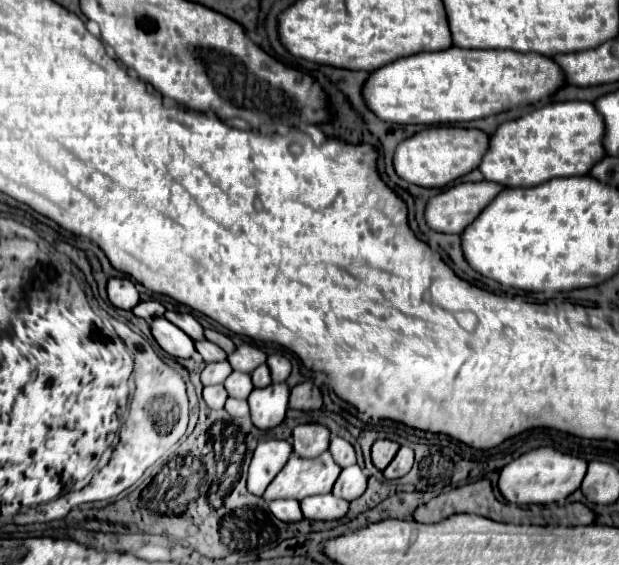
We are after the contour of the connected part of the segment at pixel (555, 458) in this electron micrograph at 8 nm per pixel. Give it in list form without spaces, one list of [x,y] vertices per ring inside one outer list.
[[[540,447],[540,449],[534,449],[534,451],[520,455],[512,463],[508,463],[500,471],[498,489],[508,503],[514,503],[514,505],[546,505],[546,503],[562,501],[568,495],[572,495],[580,487],[584,475],[586,475],[586,461],[584,459],[564,455],[564,453],[560,453],[552,447]]]

